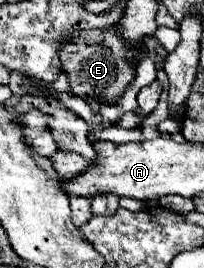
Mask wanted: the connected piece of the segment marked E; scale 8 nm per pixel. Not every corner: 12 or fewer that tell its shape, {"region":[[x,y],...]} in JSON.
{"region":[[117,29],[61,47],[73,95],[115,103],[135,79]]}

